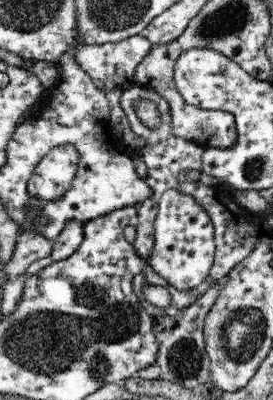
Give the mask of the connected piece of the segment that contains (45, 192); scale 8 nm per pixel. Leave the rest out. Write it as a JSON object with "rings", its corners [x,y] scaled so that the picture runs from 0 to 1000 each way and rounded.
{"rings":[[[267,360],[198,368],[128,415],[99,460],[110,495],[205,500],[234,490],[282,433],[289,385]]]}

